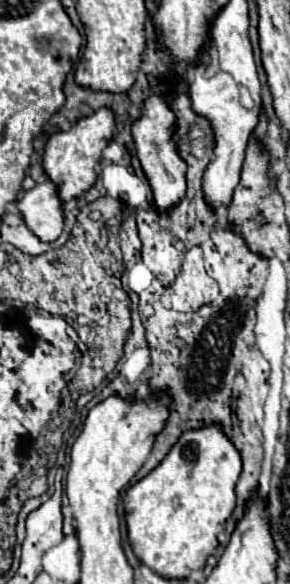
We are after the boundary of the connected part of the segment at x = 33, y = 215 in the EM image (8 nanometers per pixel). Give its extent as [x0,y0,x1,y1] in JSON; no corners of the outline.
[19,181,63,241]

